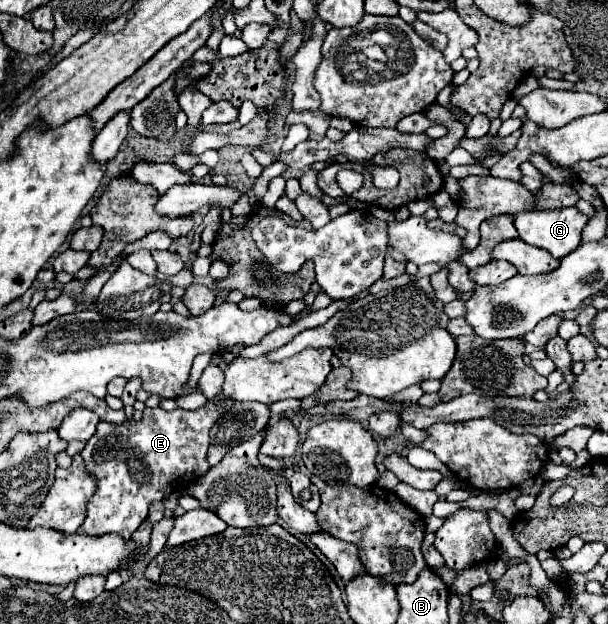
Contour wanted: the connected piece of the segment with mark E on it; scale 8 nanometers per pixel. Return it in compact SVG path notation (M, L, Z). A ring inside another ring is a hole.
M204 404L198 410L172 410L166 412L160 406L158 408L146 408L144 416L140 422L128 420L124 424L108 424L100 422L94 436L88 440L86 448L82 450L82 458L86 460L88 472L96 474L98 478L98 490L88 502L88 516L80 528L84 534L110 534L116 532L122 538L130 540L130 536L138 530L138 526L146 520L148 516L148 506L154 500L162 500L166 494L178 490L186 490L188 484L200 476L204 476L210 468L206 460L206 450L208 450L208 432L212 424L222 416L222 406L218 404ZM136 474L142 474L144 482L136 480Z

